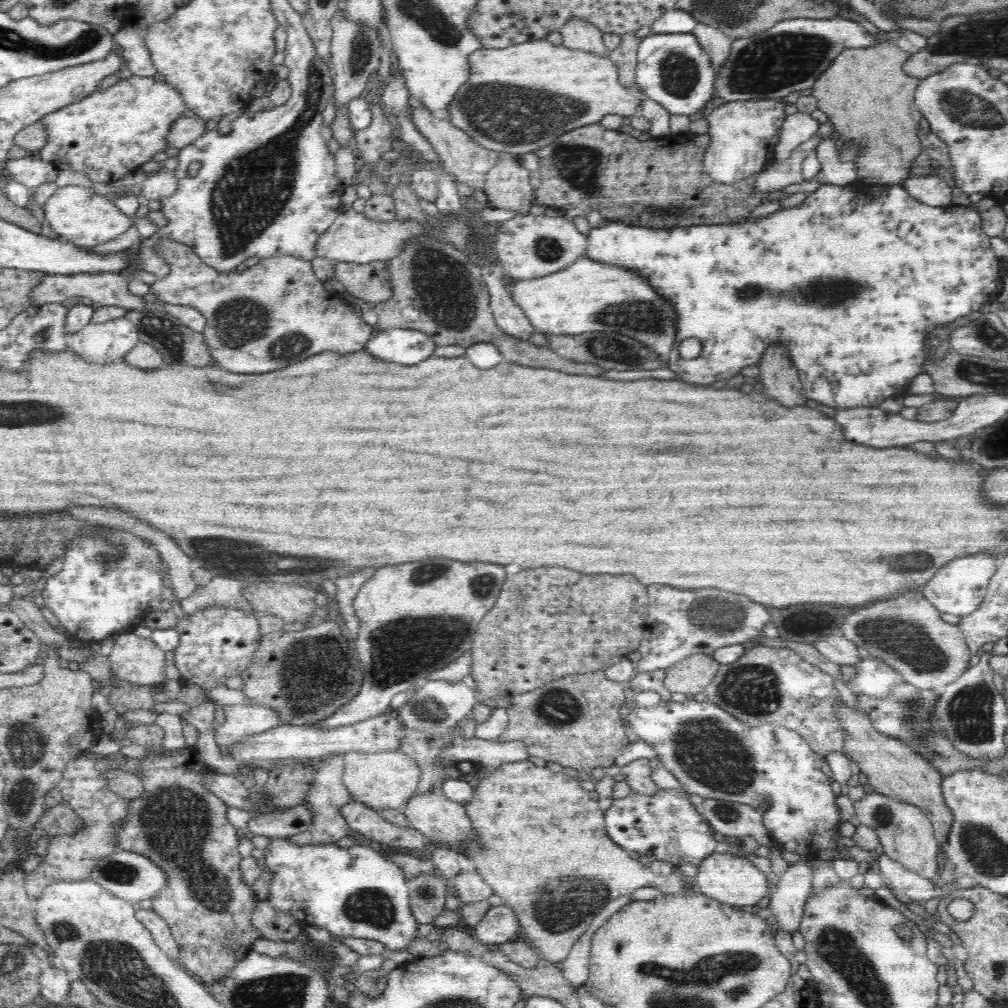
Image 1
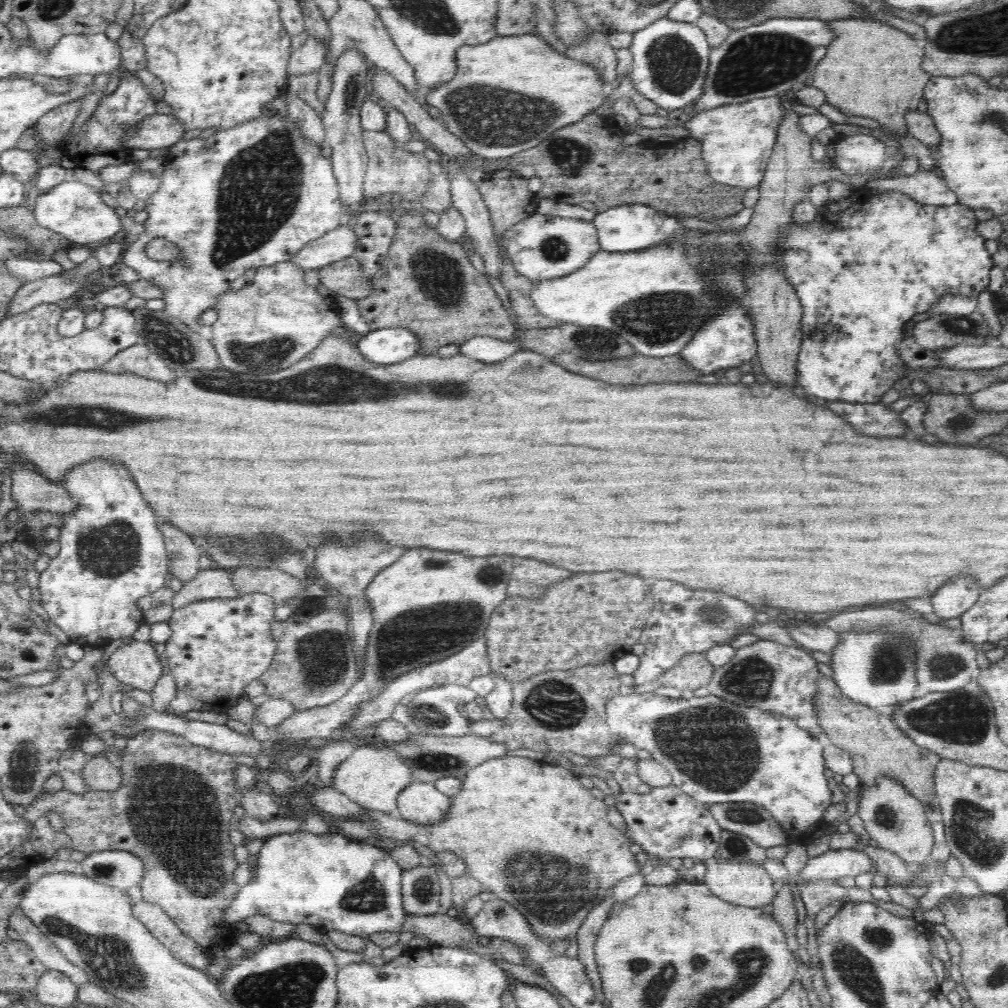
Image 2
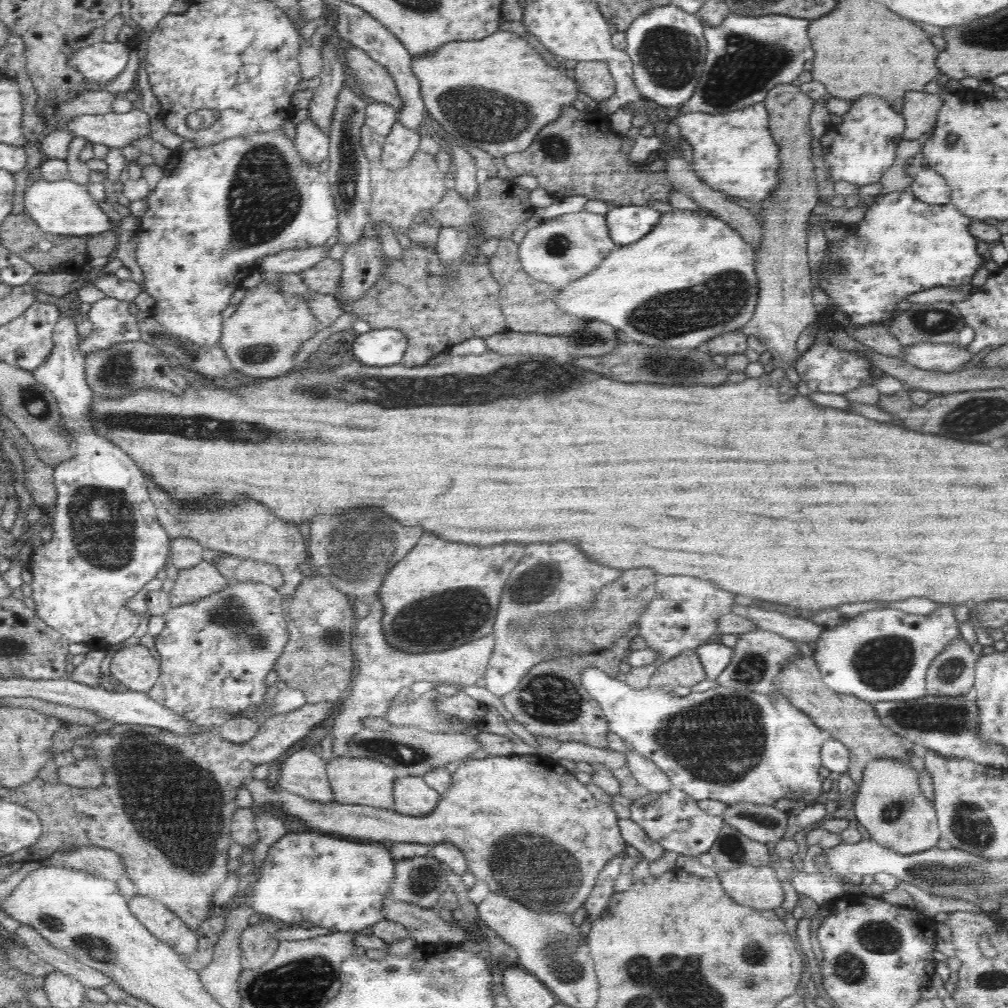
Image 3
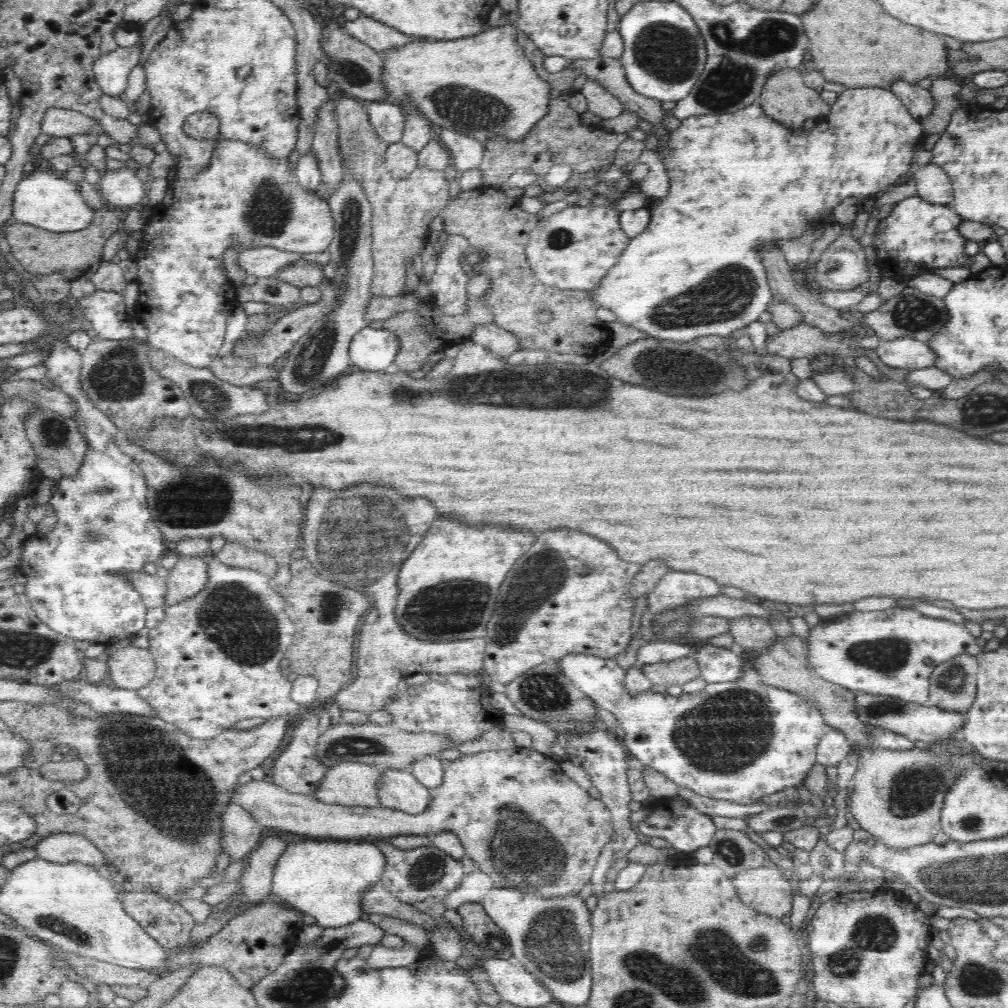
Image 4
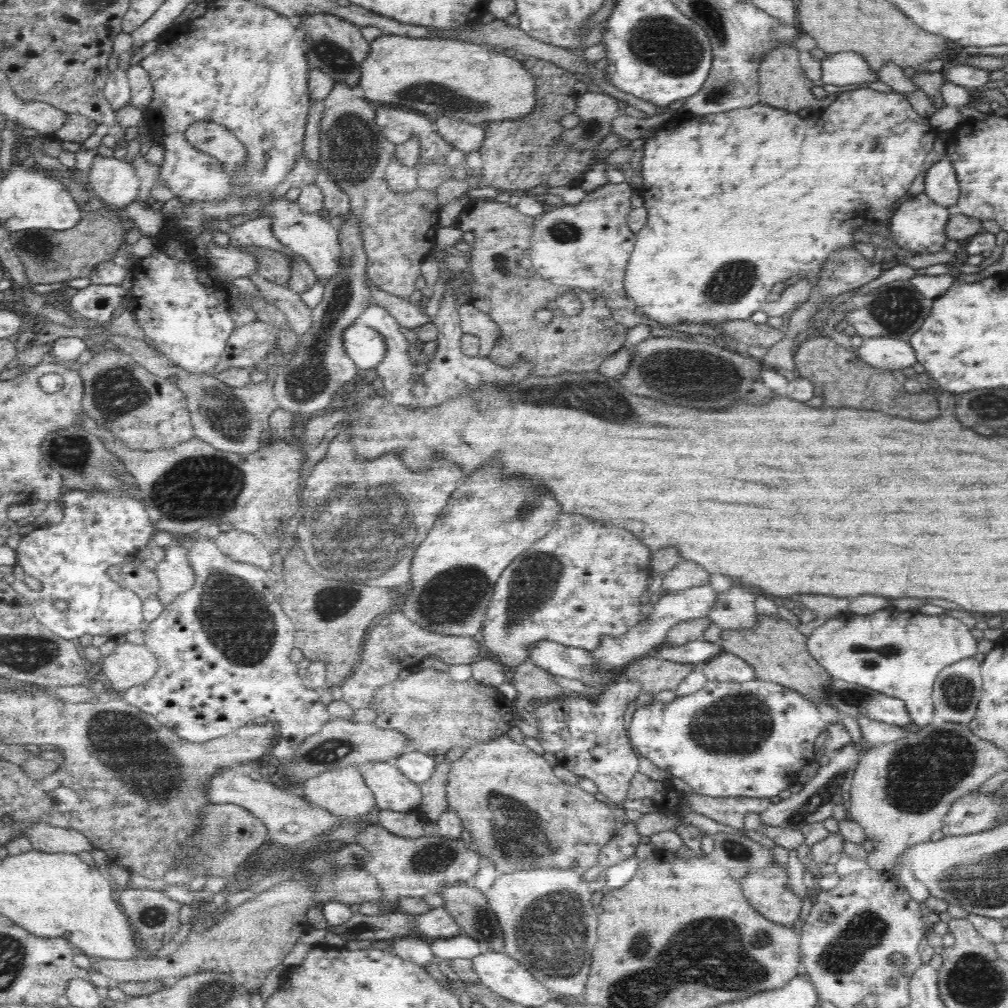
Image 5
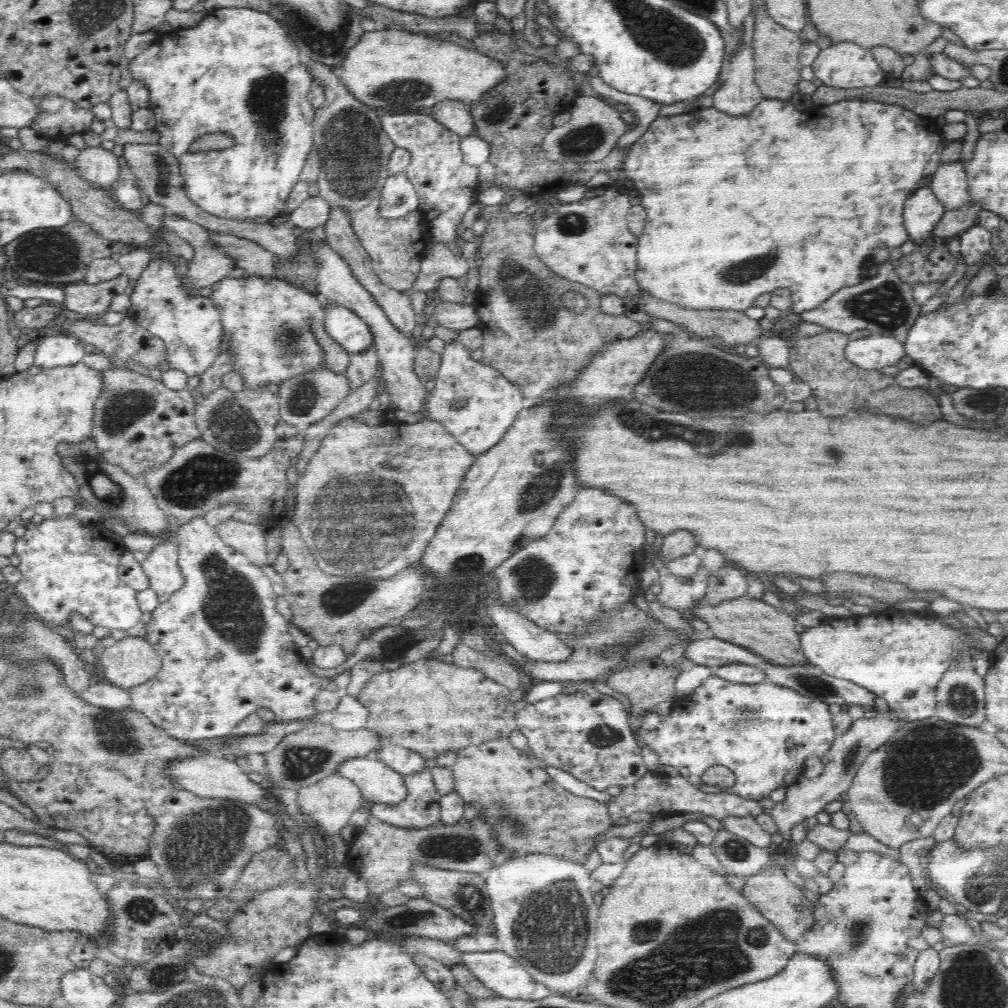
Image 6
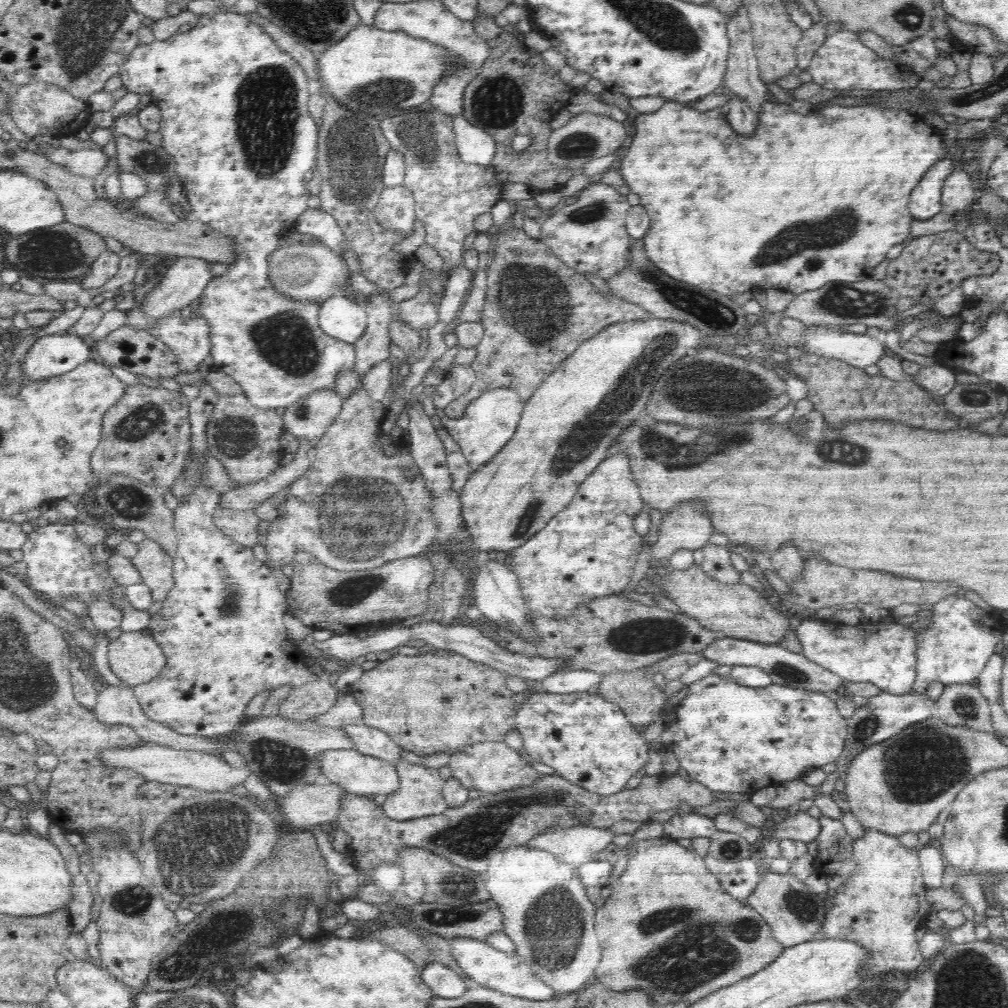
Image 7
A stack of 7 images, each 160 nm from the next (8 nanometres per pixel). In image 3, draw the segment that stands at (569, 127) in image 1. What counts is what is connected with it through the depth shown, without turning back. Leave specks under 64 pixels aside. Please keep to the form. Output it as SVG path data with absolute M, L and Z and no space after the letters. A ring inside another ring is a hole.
M498 30L480 40L443 44L435 51L414 57L410 70L419 80L427 116L440 123L456 141L470 143L490 153L498 170L497 177L511 183L518 174L504 166L504 156L530 147L538 132L554 122L562 114L562 108L572 107L580 93L576 80L570 79L563 70L550 67L525 37L508 30Z

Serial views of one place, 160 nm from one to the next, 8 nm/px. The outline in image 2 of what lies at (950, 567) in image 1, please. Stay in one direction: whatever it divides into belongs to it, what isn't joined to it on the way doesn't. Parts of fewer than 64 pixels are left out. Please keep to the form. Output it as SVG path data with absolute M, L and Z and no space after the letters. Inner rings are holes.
M958 576L956 580L944 584L940 592L932 596L933 613L945 620L961 617L979 600L980 592L972 578Z

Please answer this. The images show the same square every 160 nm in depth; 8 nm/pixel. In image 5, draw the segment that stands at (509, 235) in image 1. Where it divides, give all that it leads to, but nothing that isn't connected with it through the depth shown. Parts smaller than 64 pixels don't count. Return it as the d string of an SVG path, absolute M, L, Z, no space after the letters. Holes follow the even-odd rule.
M625 181L606 183L578 204L560 204L539 214L534 220L529 249L532 266L538 275L554 285L595 293L604 299L610 311L625 308L648 318L624 291L624 274L636 243L627 218L633 209L630 200L637 193Z

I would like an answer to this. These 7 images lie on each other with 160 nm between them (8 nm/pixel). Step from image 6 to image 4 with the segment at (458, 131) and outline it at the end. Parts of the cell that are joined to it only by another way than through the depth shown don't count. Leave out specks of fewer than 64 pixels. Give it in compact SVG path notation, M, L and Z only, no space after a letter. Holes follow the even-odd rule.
M444 128L439 136L440 142L450 153L452 166L459 174L480 167L485 152L482 141L450 128Z

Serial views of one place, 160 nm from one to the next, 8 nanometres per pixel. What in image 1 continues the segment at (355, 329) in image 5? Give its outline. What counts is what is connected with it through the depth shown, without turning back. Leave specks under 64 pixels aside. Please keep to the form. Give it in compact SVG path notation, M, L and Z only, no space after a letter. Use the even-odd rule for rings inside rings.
M411 328L376 331L364 350L389 363L415 365L433 355L437 344L425 332Z

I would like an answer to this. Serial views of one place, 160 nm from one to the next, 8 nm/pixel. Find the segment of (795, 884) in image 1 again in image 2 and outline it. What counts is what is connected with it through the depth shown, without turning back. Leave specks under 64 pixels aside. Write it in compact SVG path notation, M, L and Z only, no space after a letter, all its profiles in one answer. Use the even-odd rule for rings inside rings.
M858 848L829 849L824 855L808 860L800 872L801 882L858 876L872 870L875 863Z

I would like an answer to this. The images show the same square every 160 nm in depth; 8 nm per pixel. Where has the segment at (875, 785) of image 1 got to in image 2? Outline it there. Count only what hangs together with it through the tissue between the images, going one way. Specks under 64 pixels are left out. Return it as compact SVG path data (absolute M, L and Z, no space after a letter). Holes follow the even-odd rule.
M820 674L817 687L814 705L825 741L846 751L856 764L870 764L868 770L854 772L861 783L874 786L878 777L890 777L902 783L925 807L938 807L934 773L941 759L939 754L918 746L888 716L844 696L831 677Z

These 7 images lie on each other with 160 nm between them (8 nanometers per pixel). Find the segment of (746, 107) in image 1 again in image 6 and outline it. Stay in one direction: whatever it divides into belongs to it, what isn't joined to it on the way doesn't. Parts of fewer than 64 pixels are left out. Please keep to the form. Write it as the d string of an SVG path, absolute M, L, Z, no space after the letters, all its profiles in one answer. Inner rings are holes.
M852 42L831 43L821 49L811 67L815 78L836 88L878 86L885 78L871 51ZM764 98L749 113L749 116L734 118L711 107L678 114L678 116L656 118L642 137L630 146L620 174L621 177L628 178L634 183L641 196L641 204L632 205L628 213L630 233L639 238L638 268L634 274L639 289L652 293L652 296L660 300L682 307L745 311L760 295L772 293L776 288L786 287L791 292L791 300L794 301L794 312L801 314L822 304L834 294L835 290L861 283L861 270L867 265L867 260L874 250L894 249L909 241L921 244L932 237L933 228L946 212L945 206L938 200L930 185L916 190L918 188L916 184L925 178L924 168L928 160L943 142L941 133L928 130L928 124L922 120L924 118L920 115L903 107L856 98L826 105L822 110L814 112L812 116L796 110L790 101ZM658 228L668 230L668 234L664 234L664 238L658 238Z

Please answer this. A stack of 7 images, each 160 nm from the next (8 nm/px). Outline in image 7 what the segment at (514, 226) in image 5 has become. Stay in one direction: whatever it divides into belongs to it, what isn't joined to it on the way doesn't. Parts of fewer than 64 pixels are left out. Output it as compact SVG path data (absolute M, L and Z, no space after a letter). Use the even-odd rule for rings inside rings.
M523 229L500 231L493 238L491 251L485 270L488 286L481 320L485 334L475 346L476 357L469 364L475 371L475 382L471 390L446 406L443 411L447 417L462 417L471 401L482 392L496 388L510 388L526 402L563 359L567 359L580 344L592 338L599 330L614 323L651 318L649 312L636 304L622 298L602 295L585 275L566 266L540 239L529 238Z

